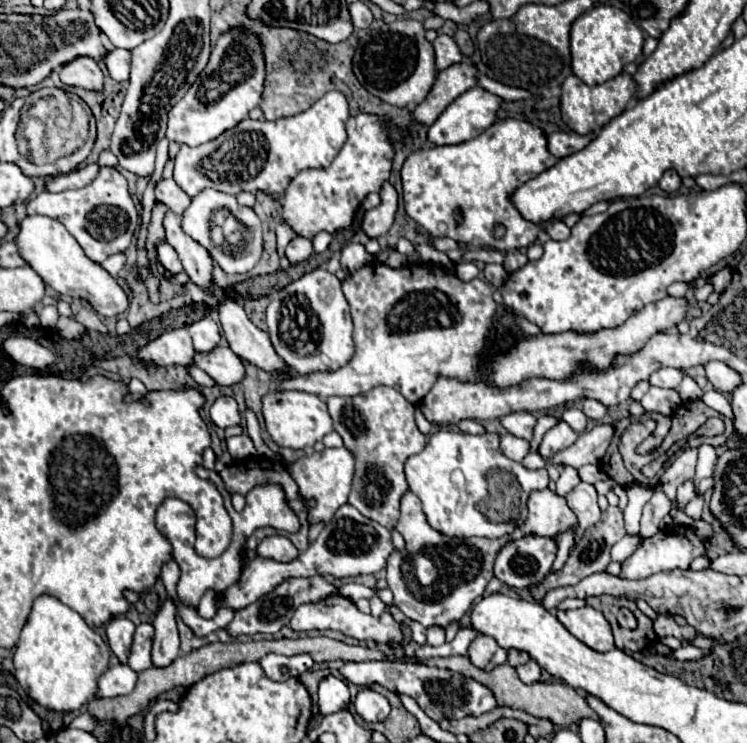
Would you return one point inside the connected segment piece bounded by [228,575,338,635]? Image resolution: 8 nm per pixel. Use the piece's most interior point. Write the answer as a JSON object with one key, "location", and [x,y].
{"location":[269,613]}

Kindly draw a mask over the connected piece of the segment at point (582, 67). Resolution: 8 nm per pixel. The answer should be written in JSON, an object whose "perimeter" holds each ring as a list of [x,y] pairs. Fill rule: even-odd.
{"perimeter":[[[598,5],[582,13],[570,31],[570,53],[572,53],[572,71],[586,85],[600,85],[616,77],[626,63],[636,61],[642,55],[644,33],[642,29],[618,7]]]}

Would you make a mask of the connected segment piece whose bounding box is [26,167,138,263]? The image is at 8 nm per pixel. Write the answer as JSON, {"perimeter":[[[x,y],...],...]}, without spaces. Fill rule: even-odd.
{"perimeter":[[[100,167],[94,181],[82,189],[70,189],[60,193],[40,193],[28,201],[28,215],[46,215],[60,221],[68,233],[80,243],[86,257],[94,263],[102,263],[114,253],[122,253],[132,243],[138,227],[138,213],[128,193],[128,181],[116,167]]]}

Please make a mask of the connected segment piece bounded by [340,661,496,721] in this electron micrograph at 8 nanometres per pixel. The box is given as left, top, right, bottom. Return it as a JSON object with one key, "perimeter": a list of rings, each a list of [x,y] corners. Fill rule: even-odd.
{"perimeter":[[[366,661],[366,663],[344,663],[340,667],[340,675],[348,679],[354,685],[370,687],[374,683],[396,691],[410,695],[418,701],[418,705],[426,711],[428,717],[434,721],[440,721],[444,717],[454,717],[458,715],[482,715],[486,711],[492,711],[496,707],[496,699],[488,687],[482,687],[478,681],[466,679],[464,675],[450,673],[450,671],[440,671],[436,667],[426,667],[426,665],[416,665],[416,663],[382,663],[382,661]]]}

